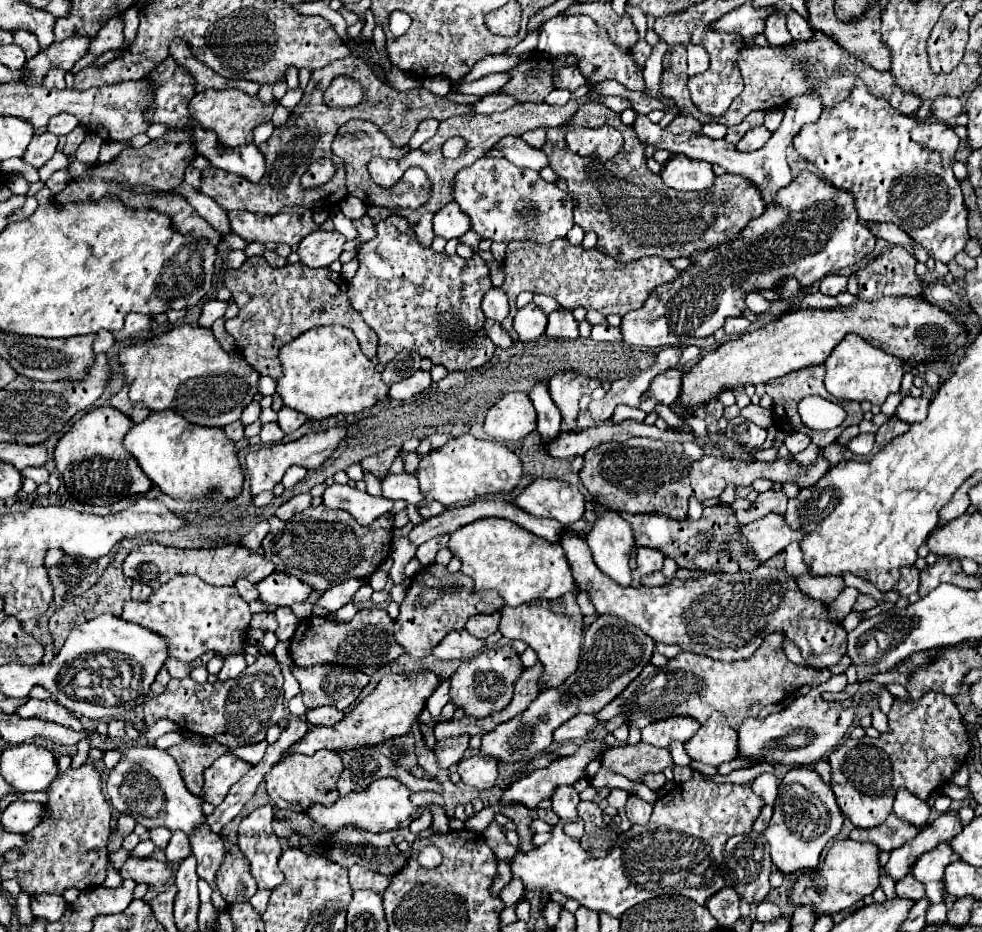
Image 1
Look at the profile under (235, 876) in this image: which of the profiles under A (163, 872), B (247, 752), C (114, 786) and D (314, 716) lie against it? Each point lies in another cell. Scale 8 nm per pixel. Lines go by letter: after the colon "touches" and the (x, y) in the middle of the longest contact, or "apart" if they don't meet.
A: apart
B: apart
C: touches (217, 872)
D: apart

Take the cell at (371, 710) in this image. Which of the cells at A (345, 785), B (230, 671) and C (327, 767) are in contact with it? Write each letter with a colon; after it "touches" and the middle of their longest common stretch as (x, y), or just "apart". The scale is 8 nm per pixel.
A: touches (356, 747)
B: apart
C: touches (312, 753)

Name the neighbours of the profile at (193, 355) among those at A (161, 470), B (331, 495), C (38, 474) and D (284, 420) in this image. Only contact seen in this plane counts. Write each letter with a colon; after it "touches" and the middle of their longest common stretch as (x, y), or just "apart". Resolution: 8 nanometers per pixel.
A: touches (187, 419)
B: apart
C: apart
D: apart

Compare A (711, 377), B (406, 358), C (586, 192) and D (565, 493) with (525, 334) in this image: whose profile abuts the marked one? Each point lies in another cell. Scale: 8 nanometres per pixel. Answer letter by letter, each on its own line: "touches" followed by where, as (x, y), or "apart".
A: apart
B: apart
C: apart
D: apart

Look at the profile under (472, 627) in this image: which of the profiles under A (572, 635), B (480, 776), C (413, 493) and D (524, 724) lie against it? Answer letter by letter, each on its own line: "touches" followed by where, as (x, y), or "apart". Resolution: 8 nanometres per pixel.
A: touches (499, 620)
B: apart
C: apart
D: apart

